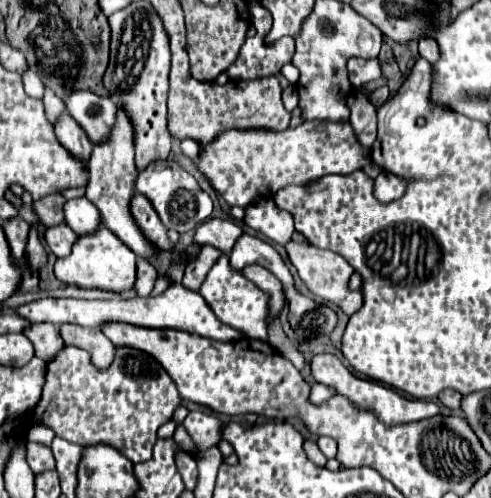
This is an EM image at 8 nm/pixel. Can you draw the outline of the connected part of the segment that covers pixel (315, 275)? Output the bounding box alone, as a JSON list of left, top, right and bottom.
[286,242,362,316]

